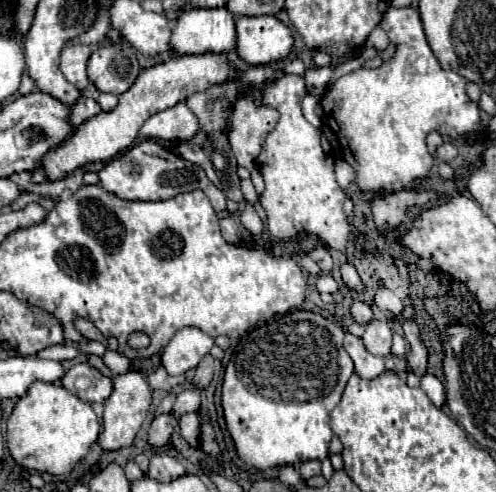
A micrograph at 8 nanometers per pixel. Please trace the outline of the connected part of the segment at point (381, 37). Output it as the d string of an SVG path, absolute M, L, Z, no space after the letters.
M375 27L373 33L367 37L367 41L365 41L363 47L373 47L373 49L377 49L377 51L383 51L383 49L389 47L389 43L391 43L391 41L389 41L387 33L385 33L381 27Z

